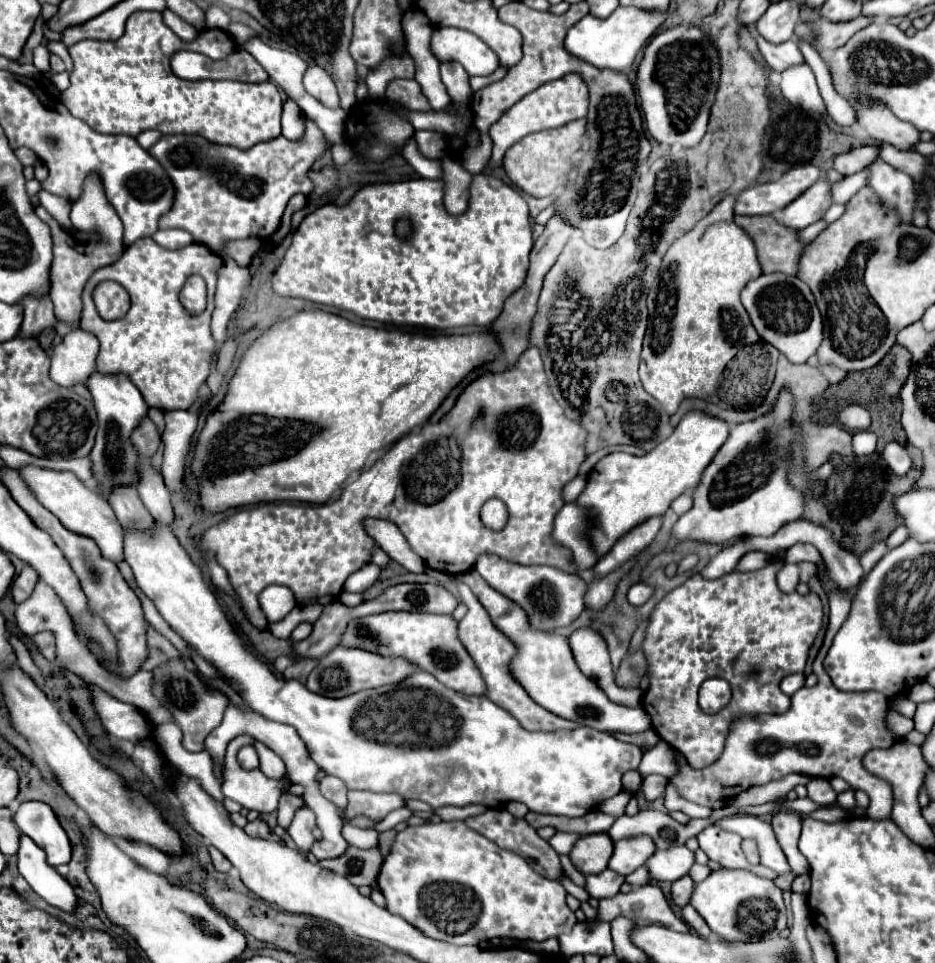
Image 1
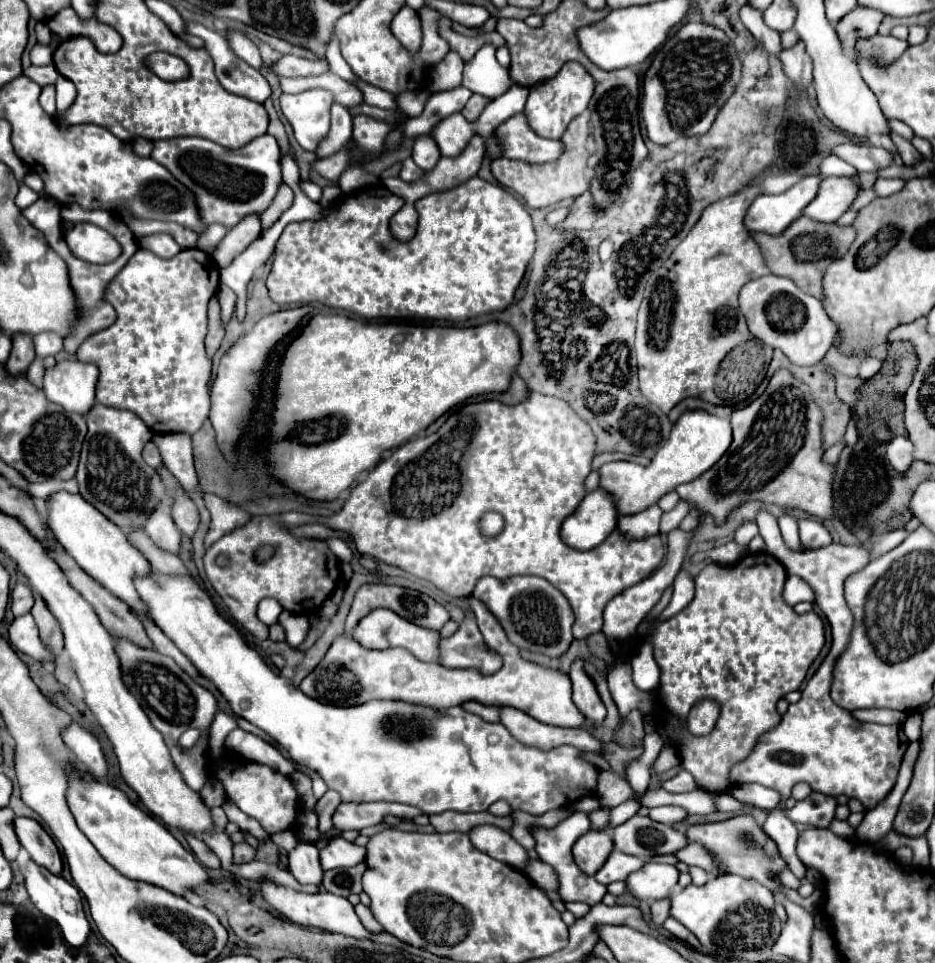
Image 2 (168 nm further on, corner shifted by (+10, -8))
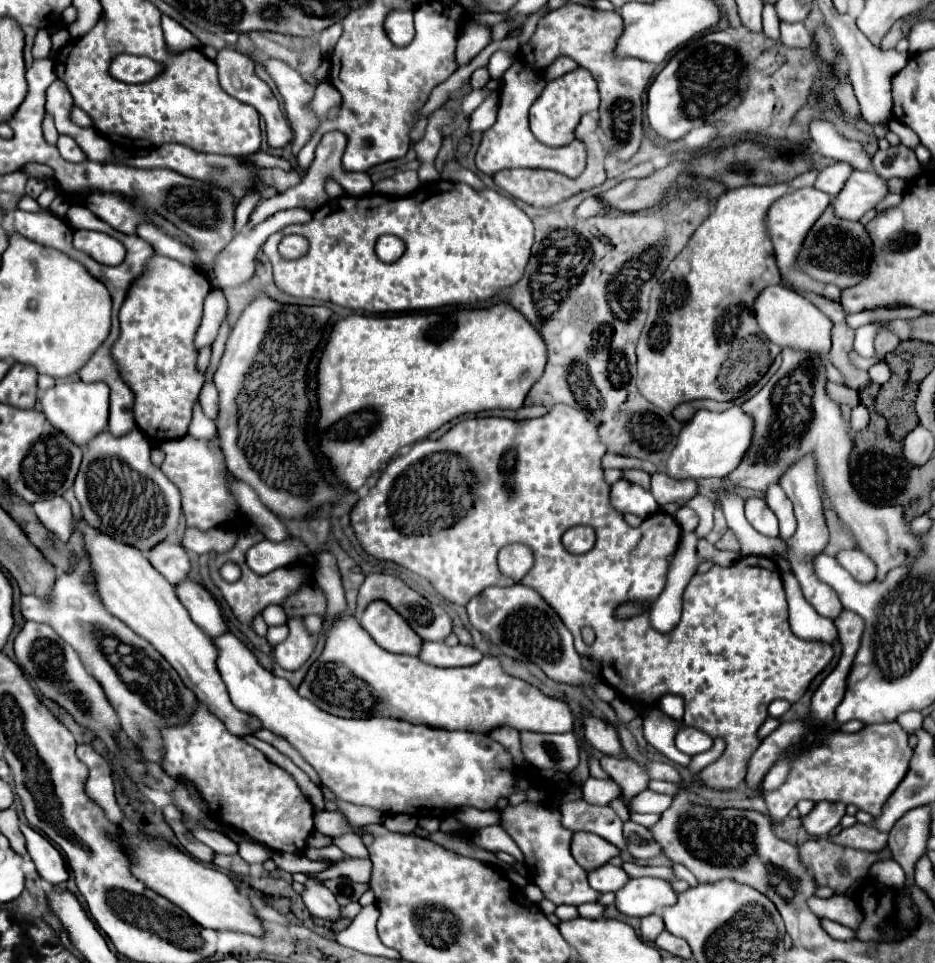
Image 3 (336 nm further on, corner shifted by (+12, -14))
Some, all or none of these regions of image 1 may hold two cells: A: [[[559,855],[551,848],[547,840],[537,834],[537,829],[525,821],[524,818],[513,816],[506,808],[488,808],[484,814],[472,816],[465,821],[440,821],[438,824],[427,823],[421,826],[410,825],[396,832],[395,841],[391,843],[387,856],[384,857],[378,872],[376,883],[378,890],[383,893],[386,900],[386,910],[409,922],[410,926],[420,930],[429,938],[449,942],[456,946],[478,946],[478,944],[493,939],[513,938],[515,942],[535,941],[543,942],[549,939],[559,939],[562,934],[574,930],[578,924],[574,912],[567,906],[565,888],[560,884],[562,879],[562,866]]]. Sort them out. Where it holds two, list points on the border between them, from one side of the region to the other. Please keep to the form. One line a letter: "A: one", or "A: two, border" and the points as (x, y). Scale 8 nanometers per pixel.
A: two, border (463, 821), (502, 849), (518, 853), (540, 875), (559, 881)

